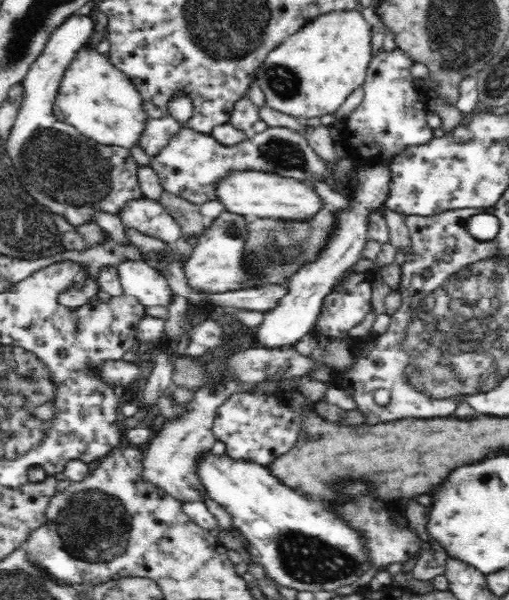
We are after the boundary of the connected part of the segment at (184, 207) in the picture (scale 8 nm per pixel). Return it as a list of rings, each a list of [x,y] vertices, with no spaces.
[[[165,191],[160,203],[165,207],[172,217],[180,221],[184,233],[203,232],[203,215],[200,205],[178,197],[174,193]]]

